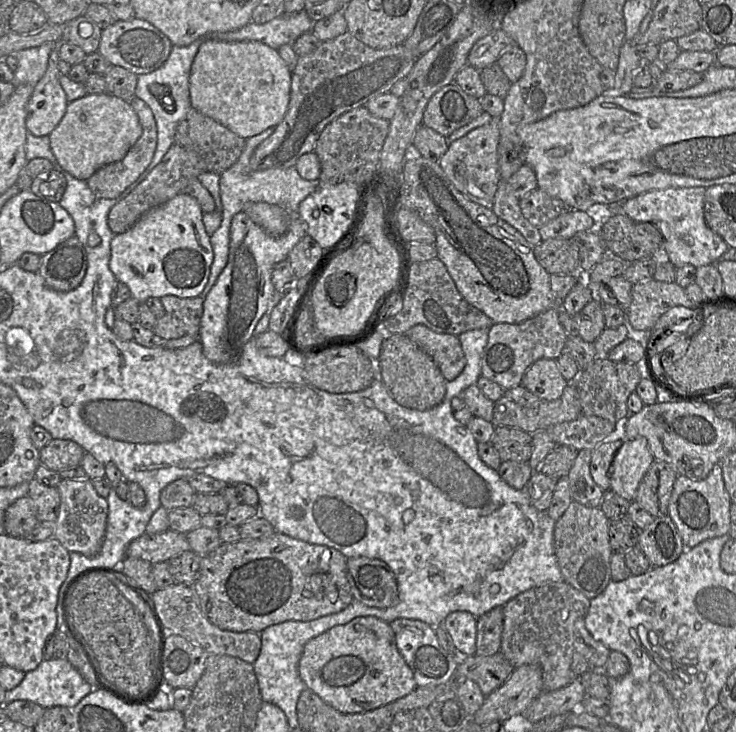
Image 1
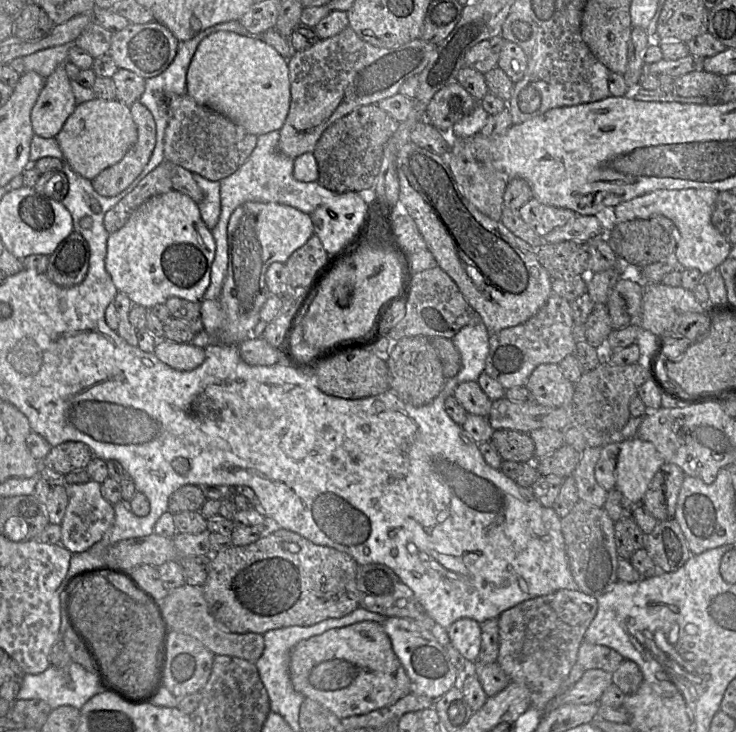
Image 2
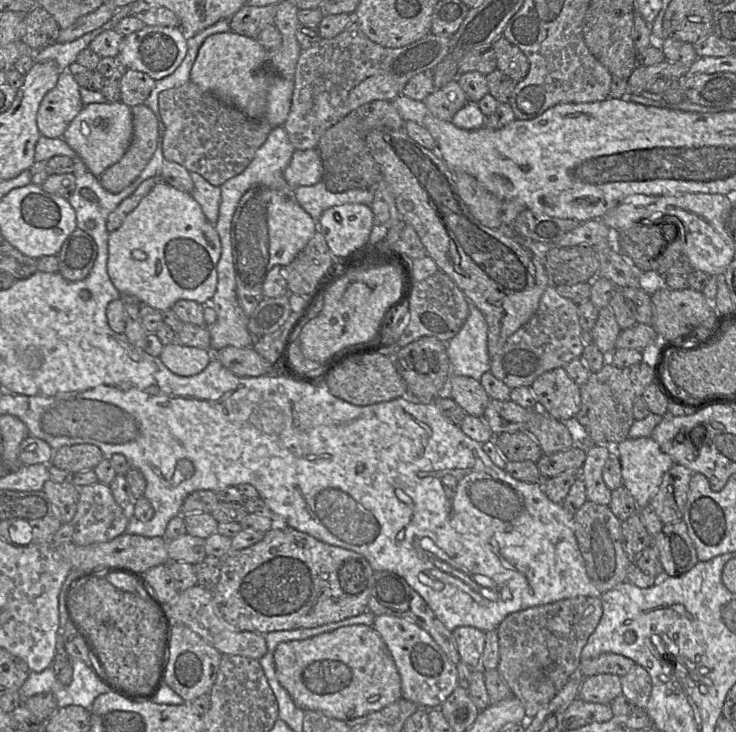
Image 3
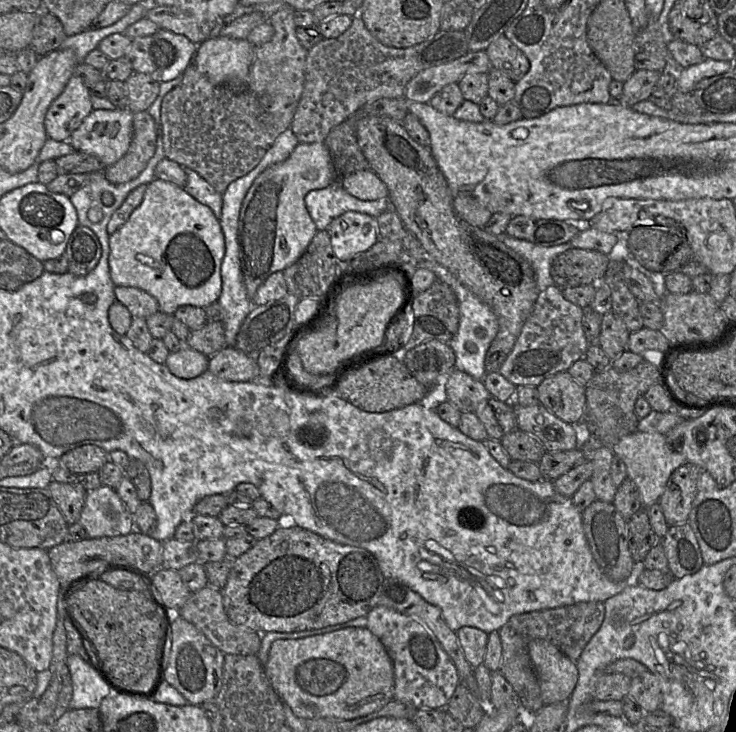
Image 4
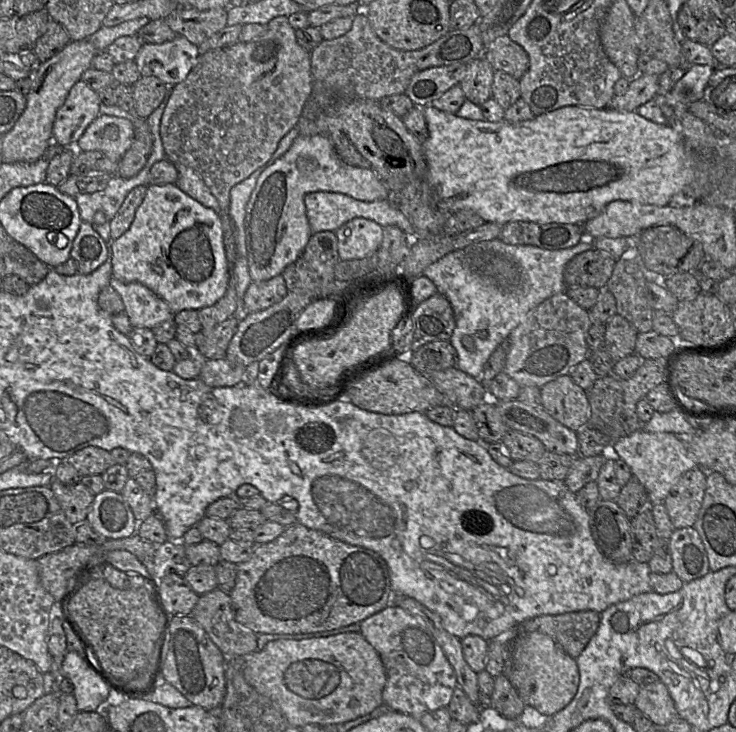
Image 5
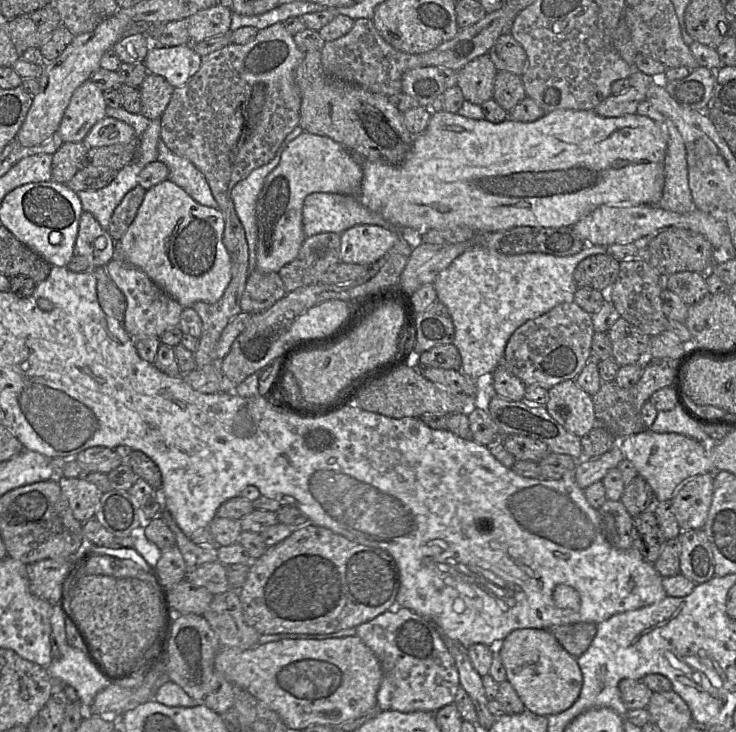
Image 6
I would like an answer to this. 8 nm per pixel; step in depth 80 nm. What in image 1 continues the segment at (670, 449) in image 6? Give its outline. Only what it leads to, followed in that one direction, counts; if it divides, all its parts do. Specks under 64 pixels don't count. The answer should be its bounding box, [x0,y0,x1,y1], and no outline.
[610,438,655,502]

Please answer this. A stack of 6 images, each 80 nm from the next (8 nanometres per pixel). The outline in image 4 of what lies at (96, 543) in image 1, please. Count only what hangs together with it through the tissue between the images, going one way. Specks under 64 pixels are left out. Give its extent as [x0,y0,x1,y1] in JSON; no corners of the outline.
[78,485,135,538]

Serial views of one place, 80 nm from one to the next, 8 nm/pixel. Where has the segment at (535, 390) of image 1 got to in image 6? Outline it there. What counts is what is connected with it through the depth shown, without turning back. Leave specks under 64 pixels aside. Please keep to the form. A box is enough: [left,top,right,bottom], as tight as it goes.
[545,380,596,437]

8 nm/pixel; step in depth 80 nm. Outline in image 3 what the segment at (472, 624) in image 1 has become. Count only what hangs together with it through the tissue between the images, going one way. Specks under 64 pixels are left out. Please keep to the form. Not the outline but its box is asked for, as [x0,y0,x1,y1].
[452,626,486,669]

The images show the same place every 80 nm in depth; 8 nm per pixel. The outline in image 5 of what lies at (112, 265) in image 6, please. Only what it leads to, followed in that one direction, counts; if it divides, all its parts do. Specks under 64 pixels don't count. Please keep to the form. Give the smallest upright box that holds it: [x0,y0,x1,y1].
[110,277,174,329]

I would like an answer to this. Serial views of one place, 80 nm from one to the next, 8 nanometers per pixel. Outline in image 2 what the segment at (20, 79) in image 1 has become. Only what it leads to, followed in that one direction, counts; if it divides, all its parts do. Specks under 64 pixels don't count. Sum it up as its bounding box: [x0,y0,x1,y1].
[23,42,75,78]

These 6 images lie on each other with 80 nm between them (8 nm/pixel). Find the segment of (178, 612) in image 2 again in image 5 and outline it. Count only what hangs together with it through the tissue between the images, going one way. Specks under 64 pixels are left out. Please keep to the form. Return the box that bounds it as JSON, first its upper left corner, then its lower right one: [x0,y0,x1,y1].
[190,588,258,657]

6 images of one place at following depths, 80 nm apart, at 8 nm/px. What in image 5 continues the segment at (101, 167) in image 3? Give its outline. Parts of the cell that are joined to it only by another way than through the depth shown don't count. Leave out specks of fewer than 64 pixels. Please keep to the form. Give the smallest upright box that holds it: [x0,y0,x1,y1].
[75,114,134,161]

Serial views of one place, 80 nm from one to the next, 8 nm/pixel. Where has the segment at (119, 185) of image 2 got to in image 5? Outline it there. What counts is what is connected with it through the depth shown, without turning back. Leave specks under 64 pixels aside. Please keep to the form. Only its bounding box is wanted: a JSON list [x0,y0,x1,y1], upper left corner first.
[116,118,153,178]

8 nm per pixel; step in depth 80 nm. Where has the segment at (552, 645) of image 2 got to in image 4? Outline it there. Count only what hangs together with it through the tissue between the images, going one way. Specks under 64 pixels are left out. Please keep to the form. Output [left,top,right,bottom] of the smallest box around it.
[498,601,605,715]

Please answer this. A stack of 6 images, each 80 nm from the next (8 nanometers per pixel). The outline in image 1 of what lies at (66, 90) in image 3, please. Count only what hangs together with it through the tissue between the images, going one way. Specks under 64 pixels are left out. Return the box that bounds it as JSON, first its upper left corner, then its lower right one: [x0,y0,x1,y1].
[26,46,68,136]

